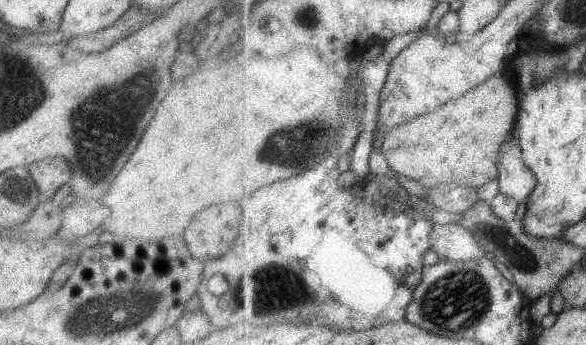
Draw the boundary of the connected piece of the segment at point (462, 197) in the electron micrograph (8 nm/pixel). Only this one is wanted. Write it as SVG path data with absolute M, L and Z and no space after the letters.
M439 184L428 189L427 193L429 193L429 197L425 200L427 203L432 203L437 209L443 209L449 213L458 213L459 215L470 210L470 207L479 199L475 188L461 184Z

